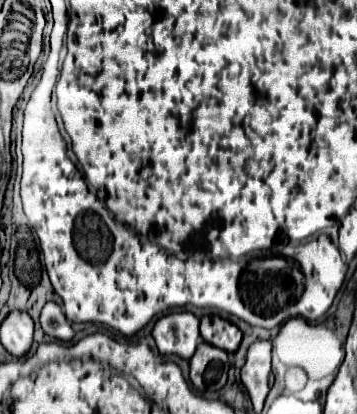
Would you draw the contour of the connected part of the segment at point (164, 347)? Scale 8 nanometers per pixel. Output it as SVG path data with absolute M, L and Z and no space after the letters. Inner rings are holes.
M171 312L153 326L153 338L161 354L177 354L189 360L199 342L199 318L193 312Z

